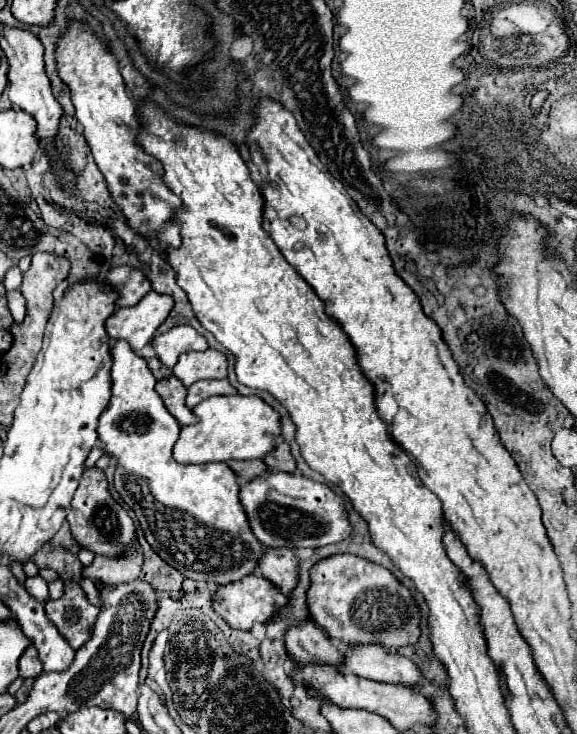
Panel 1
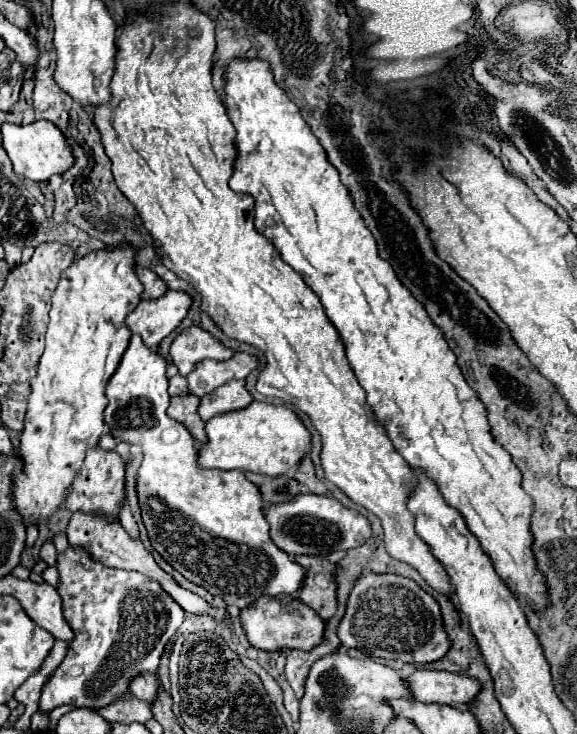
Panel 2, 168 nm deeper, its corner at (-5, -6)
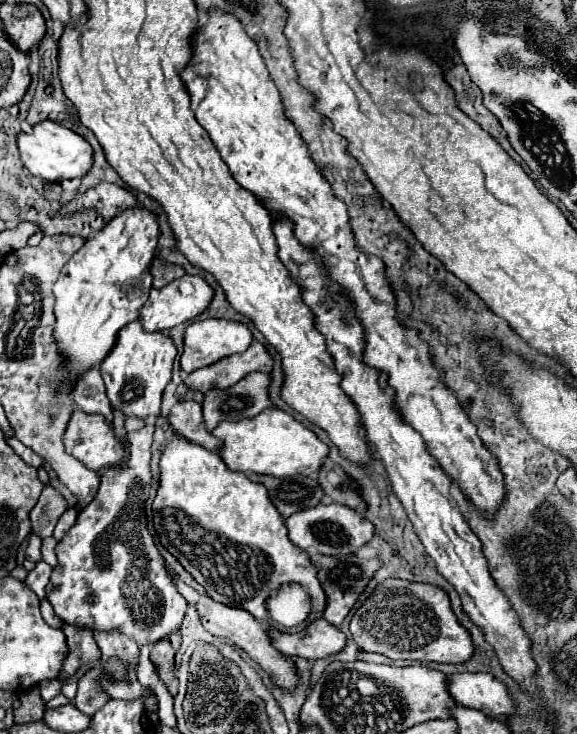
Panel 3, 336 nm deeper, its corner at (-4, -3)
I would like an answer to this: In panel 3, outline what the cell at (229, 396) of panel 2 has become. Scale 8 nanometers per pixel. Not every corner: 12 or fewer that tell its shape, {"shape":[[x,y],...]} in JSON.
{"shape":[[250,373],[230,389],[212,389],[204,421],[252,419],[268,407],[272,375]]}

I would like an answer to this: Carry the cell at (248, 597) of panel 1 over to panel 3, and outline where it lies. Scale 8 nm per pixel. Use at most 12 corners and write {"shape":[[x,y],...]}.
{"shape":[[326,619],[304,633],[270,631],[274,645],[308,661],[336,655],[346,635]]}

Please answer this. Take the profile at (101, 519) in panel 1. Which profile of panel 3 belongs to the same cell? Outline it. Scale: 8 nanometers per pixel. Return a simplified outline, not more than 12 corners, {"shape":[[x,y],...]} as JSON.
{"shape":[[76,409],[64,445],[92,471],[124,455],[114,425]]}

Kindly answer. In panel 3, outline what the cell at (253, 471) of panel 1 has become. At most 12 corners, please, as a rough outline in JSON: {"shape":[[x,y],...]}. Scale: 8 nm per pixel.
{"shape":[[250,475],[270,501],[290,515],[324,501],[316,477]]}

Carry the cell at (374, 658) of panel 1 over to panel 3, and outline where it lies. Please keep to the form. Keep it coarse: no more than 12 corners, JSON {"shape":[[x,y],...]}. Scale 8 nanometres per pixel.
{"shape":[[490,673],[450,675],[450,695],[490,717],[516,711]]}

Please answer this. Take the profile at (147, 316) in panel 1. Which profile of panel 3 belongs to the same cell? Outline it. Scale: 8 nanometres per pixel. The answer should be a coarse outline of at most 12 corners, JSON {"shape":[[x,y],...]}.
{"shape":[[200,275],[150,289],[140,321],[168,331],[204,313],[214,289]]}

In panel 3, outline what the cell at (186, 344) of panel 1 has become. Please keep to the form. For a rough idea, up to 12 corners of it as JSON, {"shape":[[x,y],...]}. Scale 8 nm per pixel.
{"shape":[[194,321],[182,371],[208,367],[252,343],[240,321]]}

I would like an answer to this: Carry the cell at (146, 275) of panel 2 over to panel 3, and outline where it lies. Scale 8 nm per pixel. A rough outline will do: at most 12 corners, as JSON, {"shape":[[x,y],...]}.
{"shape":[[156,257],[150,273],[154,287],[180,279],[186,271],[180,265]]}

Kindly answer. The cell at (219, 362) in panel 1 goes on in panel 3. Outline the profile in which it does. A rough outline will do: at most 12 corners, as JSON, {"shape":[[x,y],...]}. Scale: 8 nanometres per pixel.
{"shape":[[260,341],[244,353],[188,373],[186,387],[226,389],[254,371],[270,373]]}

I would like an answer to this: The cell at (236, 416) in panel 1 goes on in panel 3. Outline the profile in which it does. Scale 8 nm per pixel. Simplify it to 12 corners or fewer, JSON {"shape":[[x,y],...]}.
{"shape":[[282,409],[222,421],[232,471],[314,475],[328,445]]}

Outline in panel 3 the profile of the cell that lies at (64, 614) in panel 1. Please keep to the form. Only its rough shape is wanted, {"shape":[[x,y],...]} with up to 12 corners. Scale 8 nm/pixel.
{"shape":[[50,483],[30,519],[42,539],[52,535],[66,499]]}

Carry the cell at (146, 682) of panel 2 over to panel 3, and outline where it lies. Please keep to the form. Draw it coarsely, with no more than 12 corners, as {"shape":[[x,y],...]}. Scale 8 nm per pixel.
{"shape":[[94,629],[102,661],[138,659],[138,645],[120,631]]}

